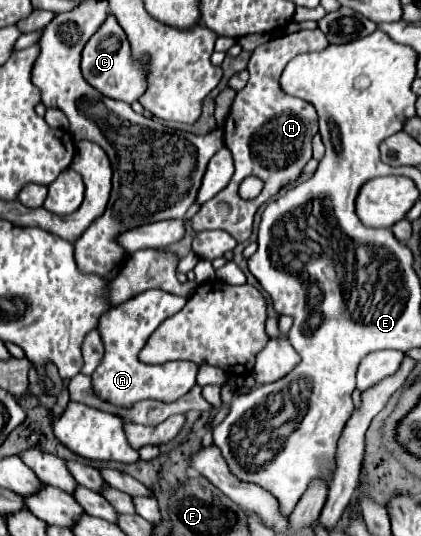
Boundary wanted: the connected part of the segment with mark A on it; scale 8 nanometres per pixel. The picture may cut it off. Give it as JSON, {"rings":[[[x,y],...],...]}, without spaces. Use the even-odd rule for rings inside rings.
{"rings":[[[144,291],[134,299],[112,307],[106,315],[102,315],[102,323],[98,327],[106,353],[102,363],[92,375],[94,393],[104,401],[114,405],[130,407],[142,399],[156,399],[156,401],[176,401],[184,393],[188,393],[196,385],[198,367],[190,361],[170,361],[166,365],[146,365],[138,359],[138,353],[146,345],[146,339],[152,335],[156,327],[178,313],[186,305],[186,299],[176,295],[166,295],[166,291]]]}

